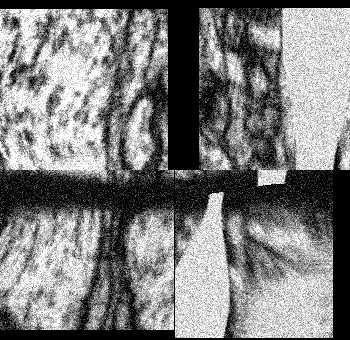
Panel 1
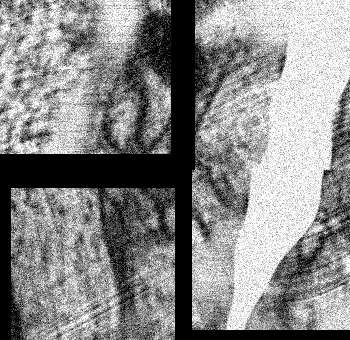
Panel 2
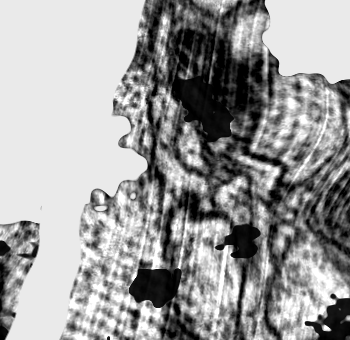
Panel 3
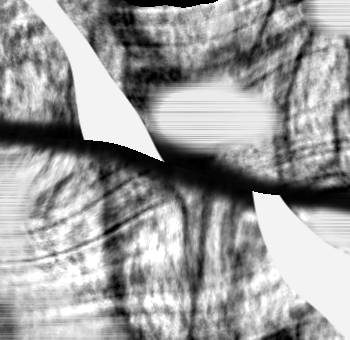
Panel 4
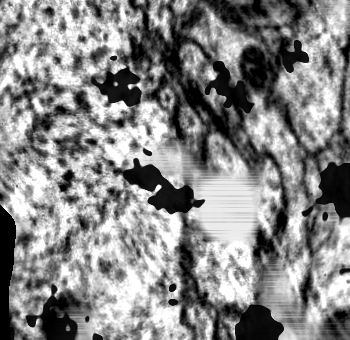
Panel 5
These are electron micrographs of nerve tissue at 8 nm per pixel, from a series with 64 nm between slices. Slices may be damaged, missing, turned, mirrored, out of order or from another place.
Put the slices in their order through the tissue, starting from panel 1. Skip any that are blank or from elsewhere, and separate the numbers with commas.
1, 2, 3, 4, 5

